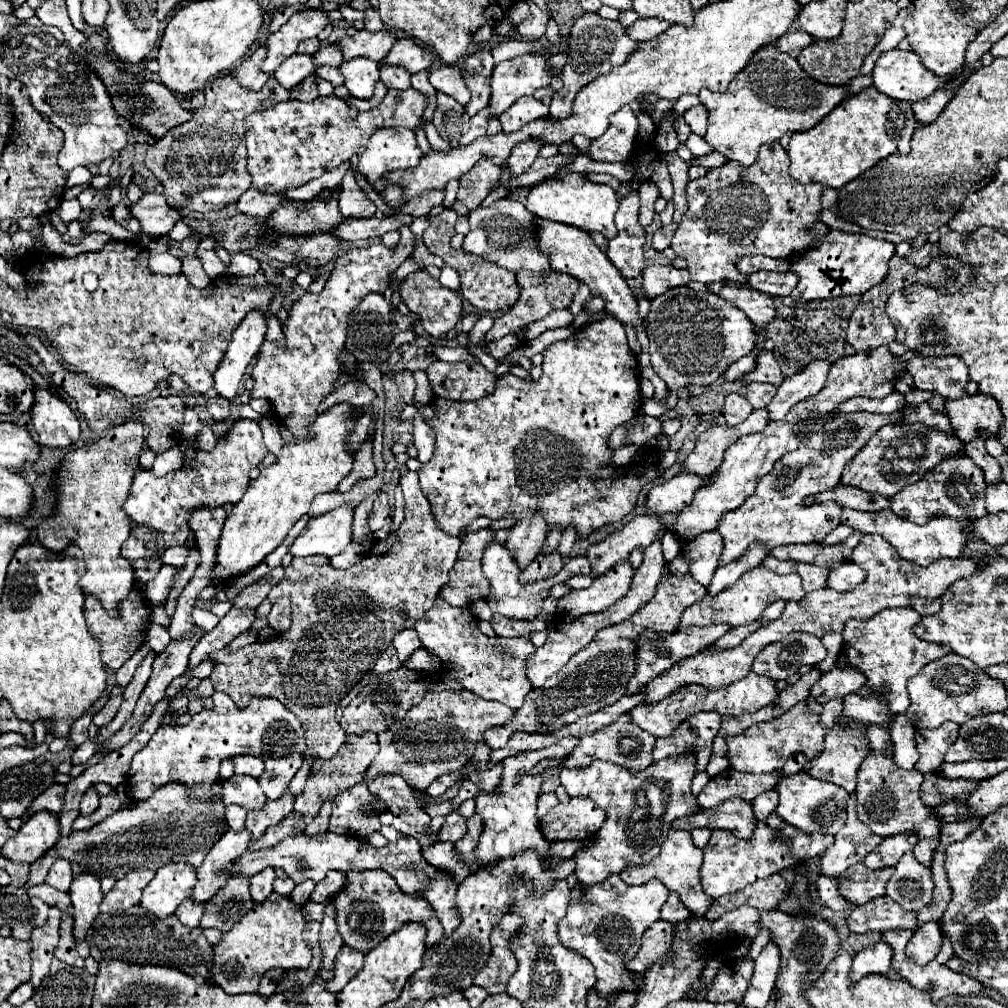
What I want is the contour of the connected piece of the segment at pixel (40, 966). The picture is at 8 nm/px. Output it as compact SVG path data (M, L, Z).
M50 908L48 920L44 926L32 930L32 986L38 990L42 980L50 972L50 964L54 958L54 950L58 944L58 924L60 924L62 912L58 908Z

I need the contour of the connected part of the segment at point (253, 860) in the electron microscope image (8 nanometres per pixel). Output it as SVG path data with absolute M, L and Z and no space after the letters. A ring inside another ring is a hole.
M324 832L324 834L316 834L316 836L306 836L306 834L298 834L298 836L290 836L284 838L280 844L266 848L266 850L258 850L258 852L246 852L240 862L232 868L234 876L238 876L240 872L244 876L254 876L258 872L262 872L264 868L284 868L286 874L296 882L304 882L308 878L312 880L322 880L326 876L326 872L330 870L354 870L354 872L362 872L362 870L384 870L388 872L396 884L400 886L402 892L406 894L422 894L436 918L440 920L442 928L444 928L444 936L452 934L458 924L460 924L460 914L456 908L456 896L452 896L452 876L448 876L446 872L440 872L438 868L430 866L424 856L422 856L422 848L416 840L412 840L410 836L402 836L398 842L390 842L384 848L374 848L370 844L362 844L360 838L352 838L352 836L338 836L332 832Z

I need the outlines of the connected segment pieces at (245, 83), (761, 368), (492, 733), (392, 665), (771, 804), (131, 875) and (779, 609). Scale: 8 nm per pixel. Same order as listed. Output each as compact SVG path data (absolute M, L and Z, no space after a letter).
M260 46L254 50L254 54L246 60L242 60L240 64L236 64L236 68L232 68L232 78L248 90L258 90L270 76L260 72L260 64L266 58L266 46Z
M760 350L758 352L758 366L756 366L756 370L750 372L750 374L746 374L744 380L746 382L768 382L768 384L774 384L778 388L784 382L784 376L782 376L780 366L774 360L772 352Z
M490 728L490 730L486 730L486 732L484 732L484 742L486 742L490 748L502 748L502 746L508 742L510 734L500 734L500 732L502 732L500 728Z
M390 646L390 648L378 658L374 672L376 672L376 674L384 674L384 672L392 672L392 670L396 670L398 666L400 666L400 660L398 660L398 656L396 656L394 646Z
M768 790L768 792L760 794L760 796L754 800L756 820L766 820L766 818L776 810L776 804L778 804L778 796L776 796L774 790Z
M136 870L128 872L104 896L104 900L100 904L100 910L106 912L106 914L122 914L122 912L126 912L128 908L132 908L134 904L140 902L142 890L152 878L154 878L154 872L148 872L148 870L144 870L144 872L136 872Z
M778 600L776 602L773 602L764 611L762 618L767 618L767 622L779 618L785 608L786 603L787 603L786 600Z

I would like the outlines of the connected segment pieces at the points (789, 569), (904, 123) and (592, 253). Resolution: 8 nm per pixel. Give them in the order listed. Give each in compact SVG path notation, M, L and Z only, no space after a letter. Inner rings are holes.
M766 556L762 566L766 566L768 570L776 572L776 574L798 574L804 582L804 592L812 592L812 590L820 590L826 588L826 580L828 580L828 568L820 568L814 564L804 564L804 562L780 562L772 556Z
M874 86L866 88L860 94L846 98L812 130L792 134L788 148L790 176L794 176L800 184L820 182L828 188L842 188L882 158L894 152L906 154L910 150L914 130L916 120L912 104L892 100L882 92L876 92Z
M538 218L536 224L538 224L536 240L538 240L540 248L544 248L544 252L548 252L554 270L578 278L592 290L594 296L604 296L606 312L610 316L614 316L616 320L620 320L622 324L628 324L634 330L638 330L644 324L644 320L640 320L640 316L638 316L638 304L636 304L626 280L612 266L612 262L606 258L606 254L596 244L592 244L592 238L584 230L580 230L576 226L554 222L554 220L542 220L542 218Z

